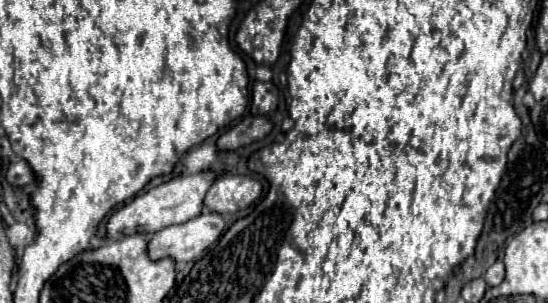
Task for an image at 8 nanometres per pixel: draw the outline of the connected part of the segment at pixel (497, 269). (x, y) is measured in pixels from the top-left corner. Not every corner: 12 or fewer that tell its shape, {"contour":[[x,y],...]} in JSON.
{"contour":[[501,261],[485,271],[483,279],[489,287],[499,285],[505,277]]}

